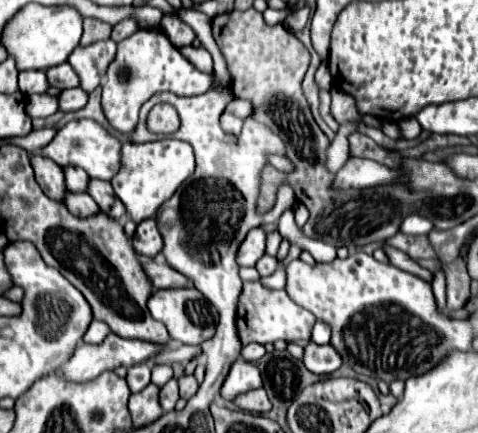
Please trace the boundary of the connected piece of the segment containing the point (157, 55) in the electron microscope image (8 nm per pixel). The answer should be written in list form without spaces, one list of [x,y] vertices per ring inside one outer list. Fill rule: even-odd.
[[[138,30],[118,44],[118,52],[108,66],[102,82],[102,110],[110,126],[122,134],[130,134],[138,124],[140,106],[156,92],[168,90],[178,96],[194,96],[210,90],[212,78],[200,72],[162,30]]]

